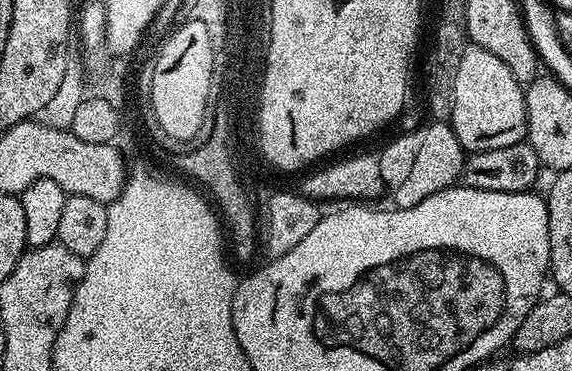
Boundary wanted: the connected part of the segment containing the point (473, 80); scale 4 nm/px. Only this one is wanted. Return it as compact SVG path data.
M470 43L461 49L456 61L457 73L451 76L453 86L453 132L466 153L495 150L499 146L520 144L527 136L525 88L495 54Z

